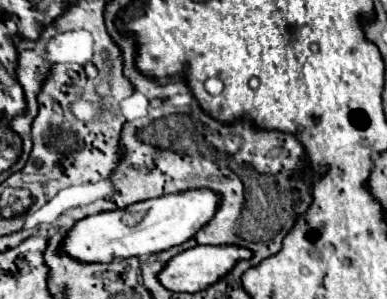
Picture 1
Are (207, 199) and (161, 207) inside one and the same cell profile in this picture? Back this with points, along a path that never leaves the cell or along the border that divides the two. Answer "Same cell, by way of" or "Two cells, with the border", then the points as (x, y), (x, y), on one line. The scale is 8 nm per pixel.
Same cell, by way of (184, 210)

